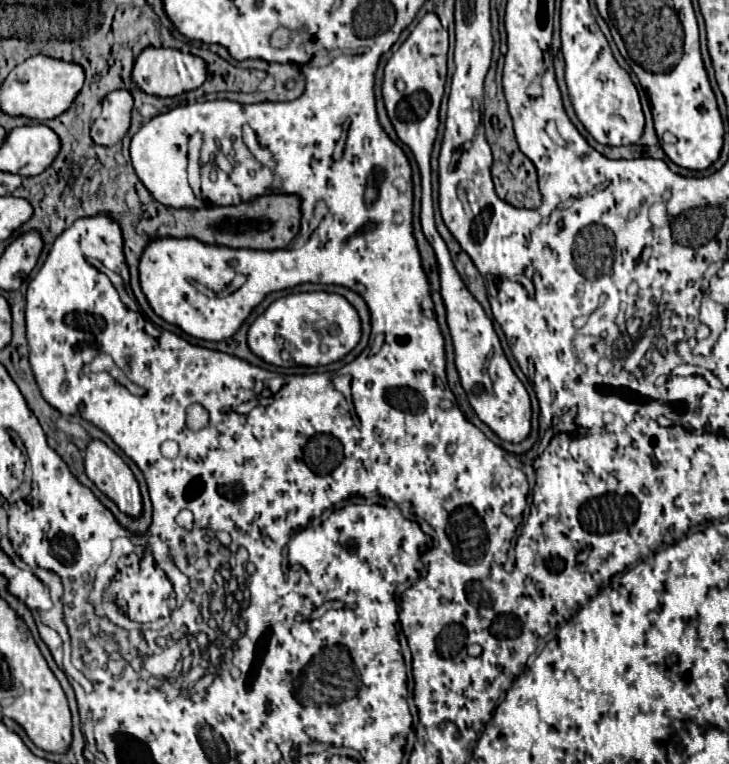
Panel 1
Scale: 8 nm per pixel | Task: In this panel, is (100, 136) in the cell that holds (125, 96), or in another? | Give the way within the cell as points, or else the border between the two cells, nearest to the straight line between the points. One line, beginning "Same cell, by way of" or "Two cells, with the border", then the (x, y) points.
Same cell, by way of (114, 118)

